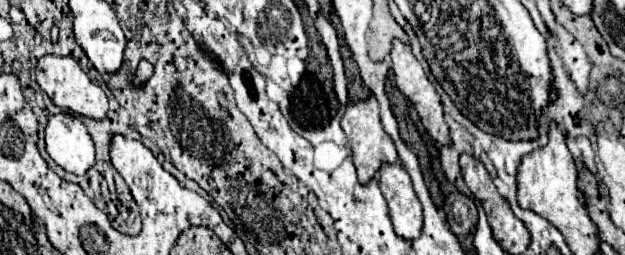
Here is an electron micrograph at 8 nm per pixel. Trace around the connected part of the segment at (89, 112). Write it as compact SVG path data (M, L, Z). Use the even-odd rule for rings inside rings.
M44 56L38 62L38 84L40 88L52 98L52 102L58 108L78 112L80 116L104 120L108 114L108 98L104 90L88 80L88 76L82 72L82 68L72 58L60 58L60 56Z

